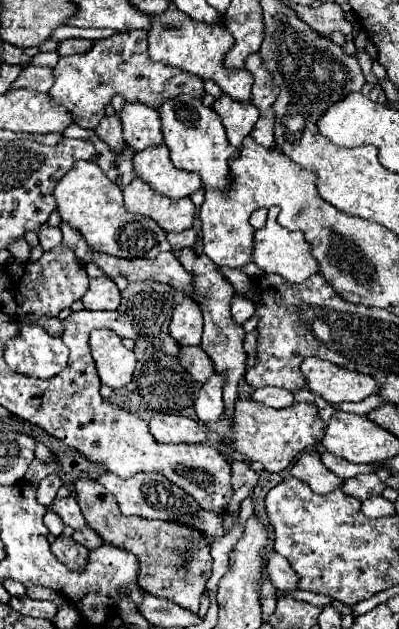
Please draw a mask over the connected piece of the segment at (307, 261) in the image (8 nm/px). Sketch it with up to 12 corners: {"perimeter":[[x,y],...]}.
{"perimeter":[[268,211],[254,233],[252,261],[264,273],[302,283],[318,263],[300,231]]}

